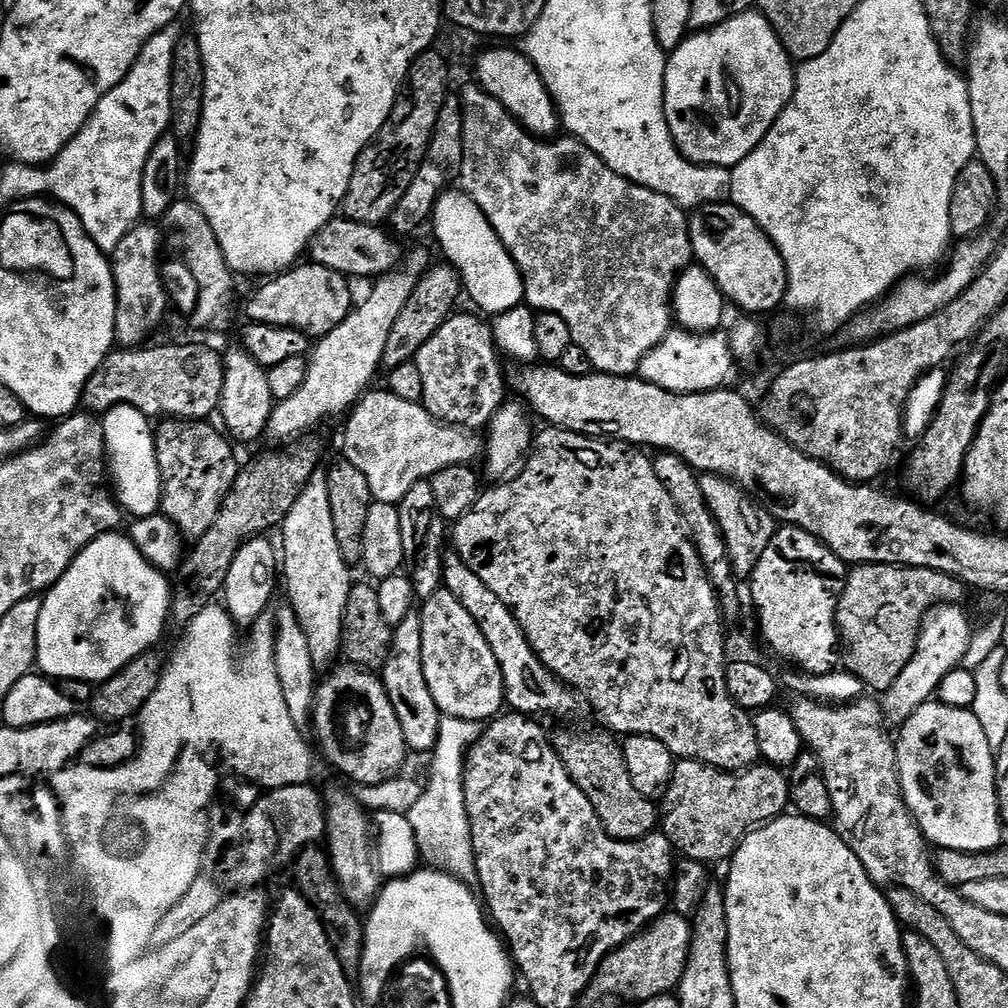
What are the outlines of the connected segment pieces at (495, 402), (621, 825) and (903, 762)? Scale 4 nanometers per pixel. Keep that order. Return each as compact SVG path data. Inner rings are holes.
M454 314L438 329L434 338L430 338L430 342L418 350L414 362L422 373L422 403L425 410L443 425L454 424L465 430L480 430L492 421L492 415L506 403L506 368L504 372L500 365L502 356L496 347L496 339L492 337L491 327L487 323L483 324L479 315L460 315Z
M599 731L588 732L585 736L579 736L576 732L558 733L554 736L556 754L562 758L566 770L572 775L572 780L582 790L582 794L590 798L590 806L594 806L606 834L610 834L615 840L639 842L643 836L653 835L657 831L657 805L638 794L638 789L626 770L624 750L617 737L611 731Z
M961 666L948 672L942 678L938 689L937 702L929 702L918 706L914 714L899 729L900 740L895 741L896 769L900 775L900 792L917 826L922 830L924 839L936 848L949 848L959 852L992 852L1001 847L1000 807L996 795L996 758L990 742L986 742L986 734L978 718L969 709L974 702L974 694L978 694L975 671L968 671Z

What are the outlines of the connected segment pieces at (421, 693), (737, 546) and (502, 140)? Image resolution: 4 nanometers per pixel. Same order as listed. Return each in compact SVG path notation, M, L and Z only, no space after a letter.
M413 610L402 622L395 625L392 634L390 655L382 669L382 679L386 686L386 694L390 694L390 702L394 702L394 714L398 714L398 722L402 725L402 734L406 738L409 749L413 753L431 753L438 742L438 730L442 715L430 694L426 677L422 668L422 622L420 612Z
M706 472L700 476L700 485L702 494L705 495L706 502L726 538L726 550L730 554L733 572L740 578L751 577L762 554L766 554L766 546L770 546L774 534L778 531L776 517L735 480Z
M471 87L459 93L460 105L464 108L464 157L458 169L459 187L470 198L474 198L474 202L478 202L482 214L486 214L490 226L494 226L498 238L519 266L524 279L524 299L527 307L537 313L553 312L558 314L558 318L563 318L566 326L570 326L572 343L586 350L586 358L595 371L604 372L608 376L630 376L639 373L642 360L658 347L674 328L672 292L676 289L676 279L694 260L692 239L688 229L690 220L685 209L654 190L646 190L630 182L622 174L614 174L614 170L610 170L610 166L606 166L606 162L602 162L602 158L598 158L598 154L594 154L590 146L586 146L574 136L567 134L559 138L533 136L483 88Z

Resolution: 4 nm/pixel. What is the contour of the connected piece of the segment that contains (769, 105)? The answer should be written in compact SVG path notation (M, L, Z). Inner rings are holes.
M759 10L738 14L717 28L693 31L667 61L666 122L678 150L693 164L735 168L766 138L794 94L794 61Z

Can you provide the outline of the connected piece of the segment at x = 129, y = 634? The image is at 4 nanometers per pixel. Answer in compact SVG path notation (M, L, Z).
M106 532L90 542L73 558L72 565L58 582L43 593L42 614L38 614L36 664L39 671L57 681L91 680L103 682L118 674L134 658L157 647L164 627L169 627L172 589L169 577L146 562L134 546L131 535Z

